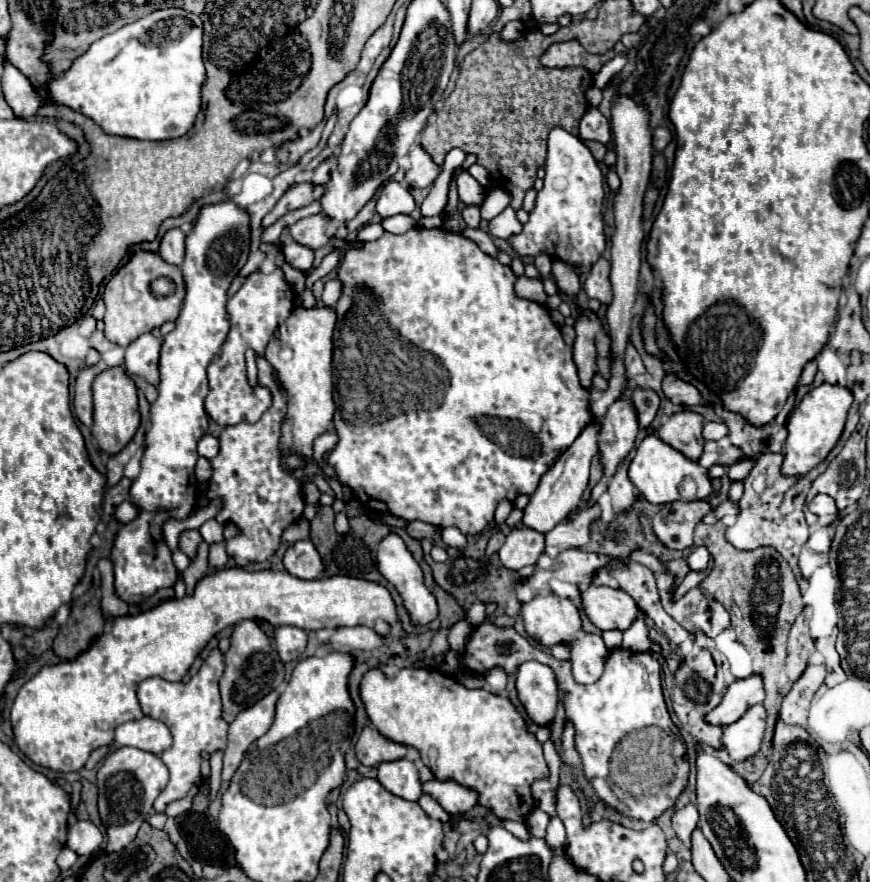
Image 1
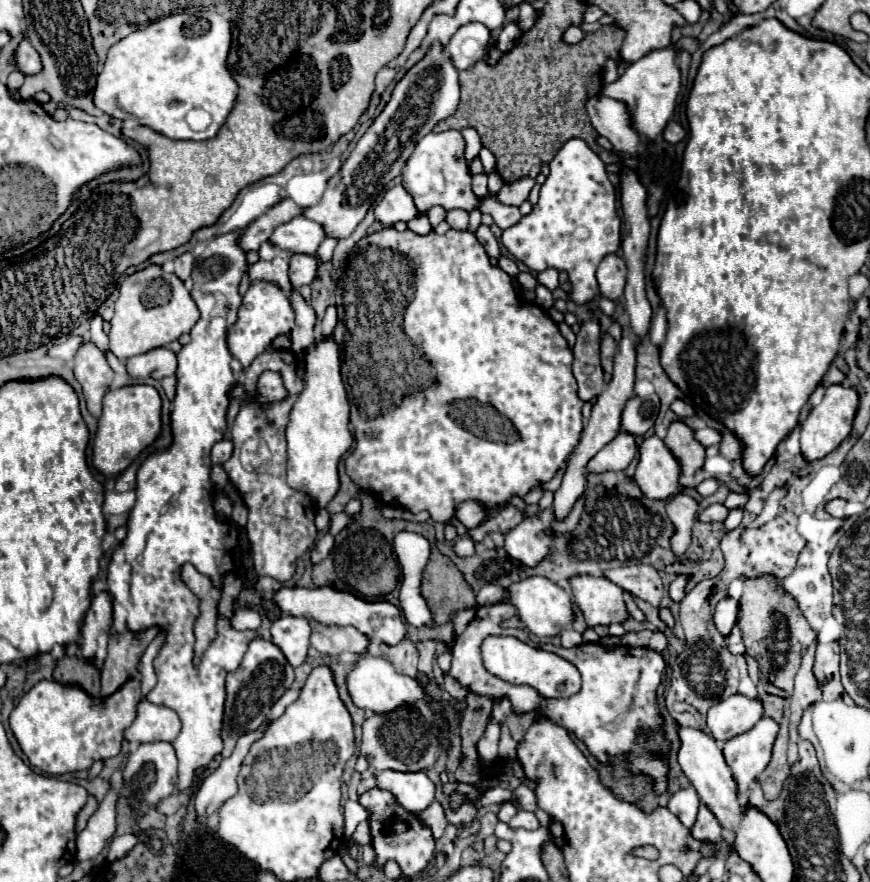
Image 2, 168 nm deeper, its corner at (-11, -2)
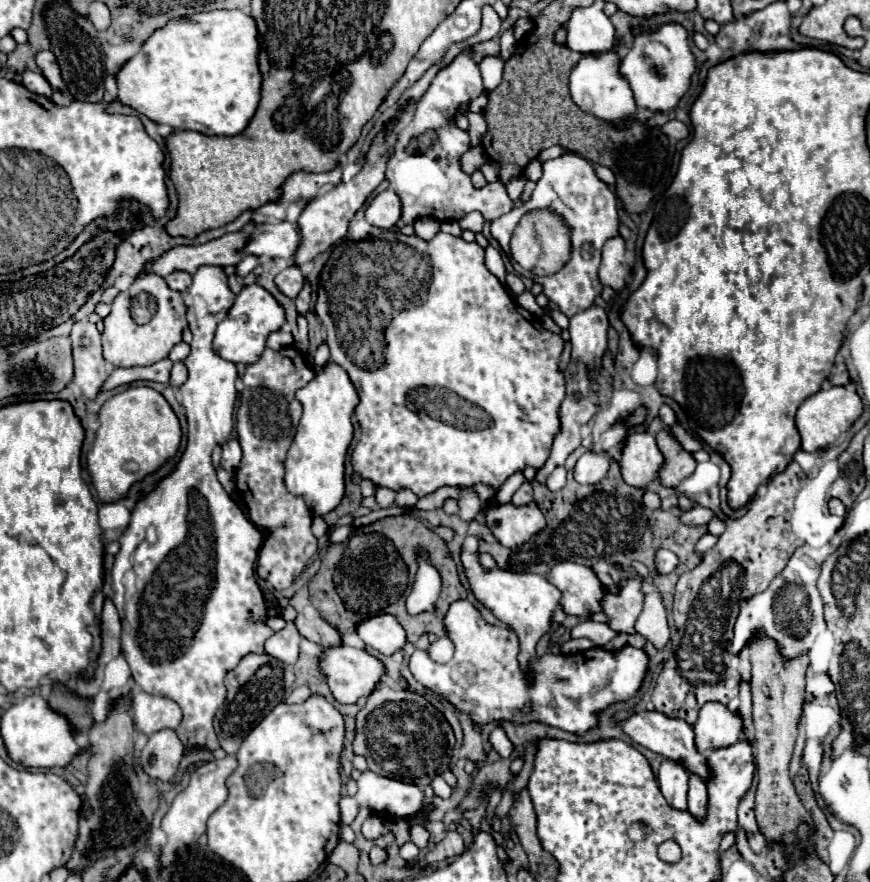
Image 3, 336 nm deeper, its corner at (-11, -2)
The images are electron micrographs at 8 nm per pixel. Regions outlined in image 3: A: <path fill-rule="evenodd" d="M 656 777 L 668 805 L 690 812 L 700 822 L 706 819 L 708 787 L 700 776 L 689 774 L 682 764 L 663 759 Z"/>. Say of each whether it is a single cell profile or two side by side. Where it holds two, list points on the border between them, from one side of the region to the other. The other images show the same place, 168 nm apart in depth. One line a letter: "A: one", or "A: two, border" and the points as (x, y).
A: two, border (689, 774), (687, 792), (687, 810)

